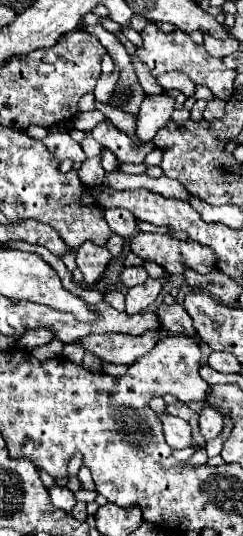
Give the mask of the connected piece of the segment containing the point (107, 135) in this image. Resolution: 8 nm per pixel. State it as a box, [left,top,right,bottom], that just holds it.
[92,121,154,163]

